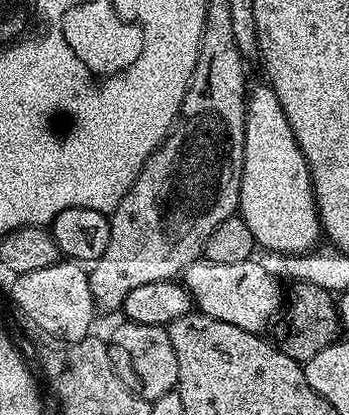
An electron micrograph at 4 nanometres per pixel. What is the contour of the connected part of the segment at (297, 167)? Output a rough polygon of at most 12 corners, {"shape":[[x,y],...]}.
{"shape":[[272,88],[247,92],[238,214],[280,257],[322,239]]}

